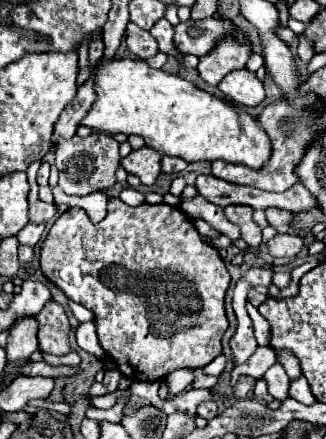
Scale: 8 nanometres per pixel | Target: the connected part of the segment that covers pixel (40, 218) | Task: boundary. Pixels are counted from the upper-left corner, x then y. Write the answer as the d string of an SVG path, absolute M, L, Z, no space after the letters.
M36 160L32 162L26 170L28 182L30 185L29 191L29 222L33 224L45 224L55 216L55 206L53 204L45 204L43 200L39 200L38 184L36 182L36 175L43 160Z

